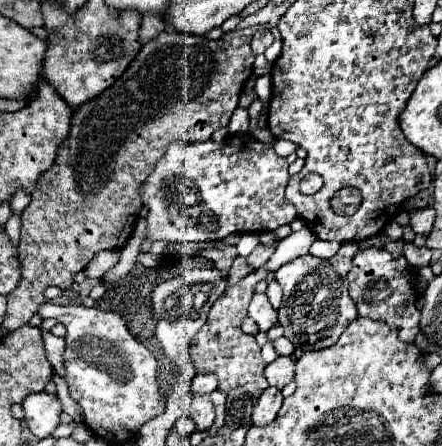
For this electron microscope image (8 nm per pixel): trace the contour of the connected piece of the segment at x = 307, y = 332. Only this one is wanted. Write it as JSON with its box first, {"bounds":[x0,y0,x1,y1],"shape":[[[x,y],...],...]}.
{"bounds":[276,242,358,350],"shape":[[[342,242],[340,254],[334,256],[334,262],[306,254],[276,270],[276,280],[284,290],[282,306],[278,310],[280,326],[284,328],[284,336],[296,348],[320,350],[332,346],[340,338],[344,328],[358,316],[356,306],[348,296],[348,280],[346,280],[350,258],[356,254],[356,250],[358,250],[356,242]]]}

